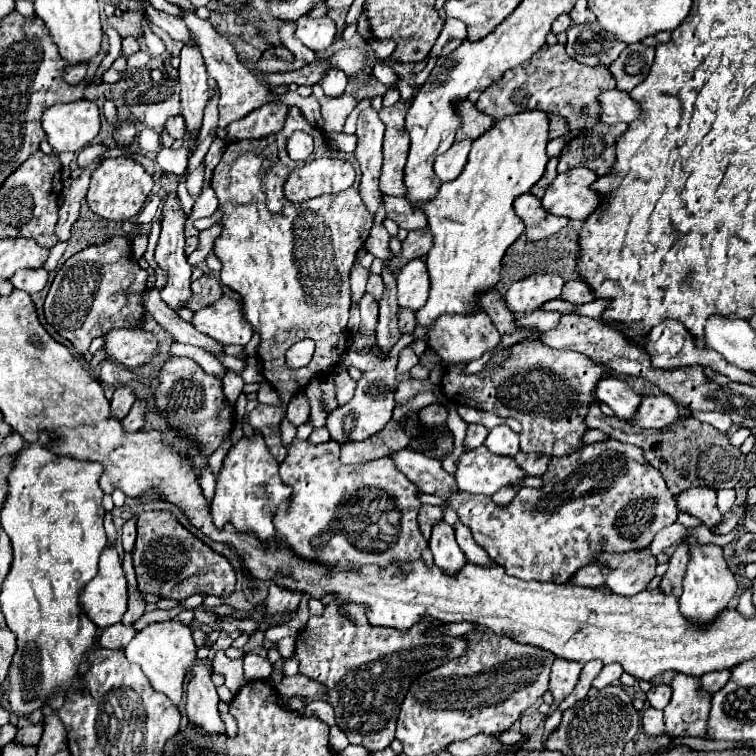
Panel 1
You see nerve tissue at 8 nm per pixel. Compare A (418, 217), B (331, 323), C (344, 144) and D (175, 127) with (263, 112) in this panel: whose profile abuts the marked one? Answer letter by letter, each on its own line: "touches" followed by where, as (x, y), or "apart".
A: apart
B: touches (263, 137)
C: apart
D: apart

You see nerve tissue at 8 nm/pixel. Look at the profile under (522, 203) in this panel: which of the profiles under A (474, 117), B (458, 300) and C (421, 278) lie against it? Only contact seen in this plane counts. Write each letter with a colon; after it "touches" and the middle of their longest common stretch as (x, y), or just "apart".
A: apart
B: touches (517, 214)
C: apart

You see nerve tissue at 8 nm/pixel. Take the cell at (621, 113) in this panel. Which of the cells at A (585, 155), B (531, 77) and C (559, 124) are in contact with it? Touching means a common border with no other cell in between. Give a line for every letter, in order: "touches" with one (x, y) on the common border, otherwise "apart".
A: touches (614, 123)
B: touches (600, 102)
C: apart

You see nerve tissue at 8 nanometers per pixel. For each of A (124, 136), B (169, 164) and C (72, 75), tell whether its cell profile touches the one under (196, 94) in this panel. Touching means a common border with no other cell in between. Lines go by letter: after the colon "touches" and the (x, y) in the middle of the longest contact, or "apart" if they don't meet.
A: apart
B: touches (191, 132)
C: apart

